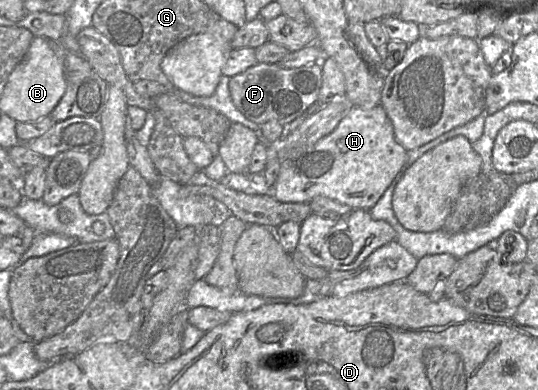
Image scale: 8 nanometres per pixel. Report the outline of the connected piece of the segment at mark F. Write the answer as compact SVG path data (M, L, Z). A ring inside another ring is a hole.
M319 62L297 68L258 63L232 76L229 81L234 105L247 119L259 125L270 120L283 125L292 122L318 101L321 86L322 67Z

